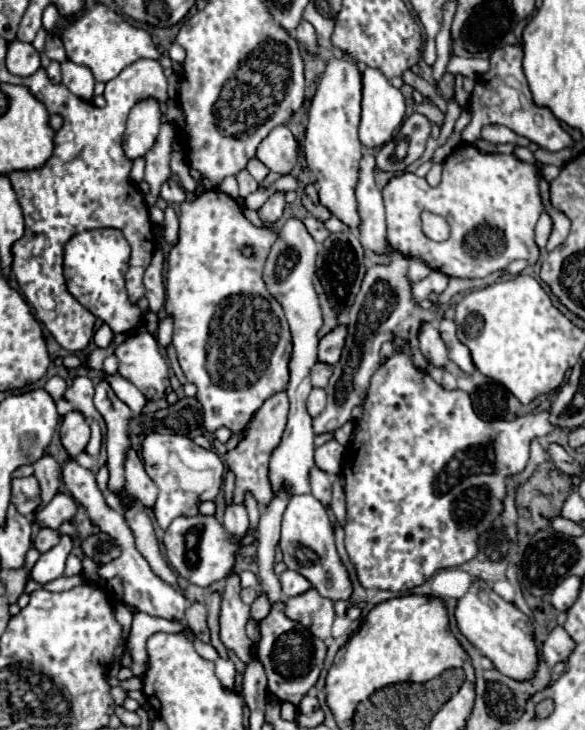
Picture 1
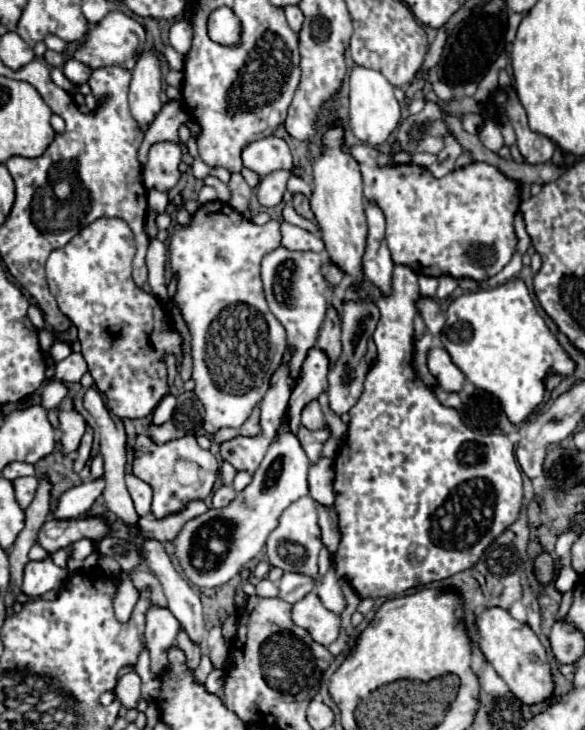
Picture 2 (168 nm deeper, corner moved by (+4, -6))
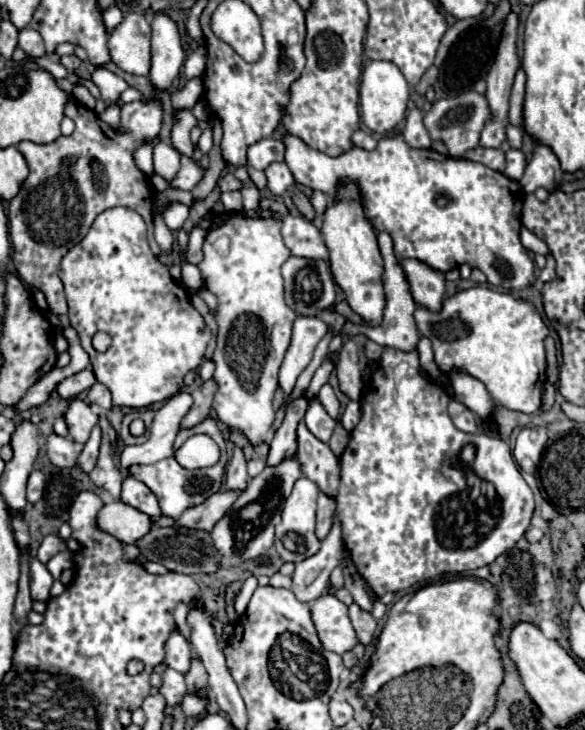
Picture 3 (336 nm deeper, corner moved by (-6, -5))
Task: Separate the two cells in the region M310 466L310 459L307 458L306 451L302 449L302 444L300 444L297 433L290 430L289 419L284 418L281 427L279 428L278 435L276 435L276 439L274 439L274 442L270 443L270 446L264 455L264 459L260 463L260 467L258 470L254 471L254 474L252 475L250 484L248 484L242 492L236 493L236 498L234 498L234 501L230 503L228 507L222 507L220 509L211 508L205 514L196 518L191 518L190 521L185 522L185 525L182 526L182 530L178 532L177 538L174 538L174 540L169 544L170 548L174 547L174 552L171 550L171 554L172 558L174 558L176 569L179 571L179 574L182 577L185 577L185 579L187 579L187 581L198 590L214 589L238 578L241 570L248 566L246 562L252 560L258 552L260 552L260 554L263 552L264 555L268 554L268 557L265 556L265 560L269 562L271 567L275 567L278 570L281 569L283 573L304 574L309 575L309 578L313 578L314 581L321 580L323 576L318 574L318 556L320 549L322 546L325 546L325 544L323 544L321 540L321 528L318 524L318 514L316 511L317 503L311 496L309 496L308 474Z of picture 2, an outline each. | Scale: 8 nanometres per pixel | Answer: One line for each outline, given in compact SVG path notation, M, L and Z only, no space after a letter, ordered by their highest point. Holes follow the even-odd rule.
M284 418L276 439L270 443L260 467L252 475L250 484L242 492L236 493L236 498L228 507L211 508L205 514L185 522L177 538L169 544L170 548L174 547L174 552L171 550L171 554L179 574L198 590L214 589L238 578L241 570L248 566L246 562L252 560L258 552L260 554L264 552L268 535L278 527L282 512L298 498L309 495L310 466L310 459L307 458L306 451L302 449L297 433L290 430L289 419Z
M307 495L292 502L280 515L278 527L267 538L263 554L271 567L281 569L283 573L296 573L309 575L314 581L321 580L318 574L318 556L325 544L321 540L321 528L318 524L317 503Z

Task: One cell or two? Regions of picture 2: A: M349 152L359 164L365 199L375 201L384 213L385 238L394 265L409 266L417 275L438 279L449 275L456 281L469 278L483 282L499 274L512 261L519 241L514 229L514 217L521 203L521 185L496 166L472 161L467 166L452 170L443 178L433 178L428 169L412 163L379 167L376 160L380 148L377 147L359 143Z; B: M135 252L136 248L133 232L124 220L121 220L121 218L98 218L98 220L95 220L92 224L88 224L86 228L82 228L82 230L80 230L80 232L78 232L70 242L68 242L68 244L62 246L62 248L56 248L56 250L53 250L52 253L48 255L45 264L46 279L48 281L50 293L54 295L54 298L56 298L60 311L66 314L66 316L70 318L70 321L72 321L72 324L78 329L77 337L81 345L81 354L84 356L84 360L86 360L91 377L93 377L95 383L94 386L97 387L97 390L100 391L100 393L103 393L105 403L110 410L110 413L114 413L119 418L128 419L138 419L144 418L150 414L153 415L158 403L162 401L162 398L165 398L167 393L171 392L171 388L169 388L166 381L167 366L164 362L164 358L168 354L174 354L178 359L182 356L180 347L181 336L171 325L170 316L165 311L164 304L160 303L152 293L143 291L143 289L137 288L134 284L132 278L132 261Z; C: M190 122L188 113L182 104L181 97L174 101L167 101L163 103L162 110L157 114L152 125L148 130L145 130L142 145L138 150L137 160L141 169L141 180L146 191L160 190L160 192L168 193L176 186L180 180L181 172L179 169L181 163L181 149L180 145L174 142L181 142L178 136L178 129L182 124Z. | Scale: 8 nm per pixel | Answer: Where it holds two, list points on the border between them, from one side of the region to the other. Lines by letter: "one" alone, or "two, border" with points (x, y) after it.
A: one
B: one
C: two, border (173, 142), (168, 140), (156, 142), (147, 151), (146, 161), (142, 168)

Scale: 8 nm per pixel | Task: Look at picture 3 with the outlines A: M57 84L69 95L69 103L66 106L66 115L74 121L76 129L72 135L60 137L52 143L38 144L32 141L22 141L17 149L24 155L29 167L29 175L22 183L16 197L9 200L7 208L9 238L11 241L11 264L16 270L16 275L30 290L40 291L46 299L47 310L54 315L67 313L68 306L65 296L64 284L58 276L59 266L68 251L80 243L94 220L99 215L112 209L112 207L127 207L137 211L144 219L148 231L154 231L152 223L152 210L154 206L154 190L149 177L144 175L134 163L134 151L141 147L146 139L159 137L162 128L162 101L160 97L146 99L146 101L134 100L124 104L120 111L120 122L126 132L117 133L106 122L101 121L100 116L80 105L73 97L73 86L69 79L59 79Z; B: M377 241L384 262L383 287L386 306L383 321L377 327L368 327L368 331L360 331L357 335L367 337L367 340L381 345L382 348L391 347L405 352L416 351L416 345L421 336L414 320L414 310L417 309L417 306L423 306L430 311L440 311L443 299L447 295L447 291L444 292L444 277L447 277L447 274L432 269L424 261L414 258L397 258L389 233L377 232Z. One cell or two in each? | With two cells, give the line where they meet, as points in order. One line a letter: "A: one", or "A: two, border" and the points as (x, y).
A: one
B: two, border (399, 259), (397, 264), (407, 282), (412, 300), (417, 305)

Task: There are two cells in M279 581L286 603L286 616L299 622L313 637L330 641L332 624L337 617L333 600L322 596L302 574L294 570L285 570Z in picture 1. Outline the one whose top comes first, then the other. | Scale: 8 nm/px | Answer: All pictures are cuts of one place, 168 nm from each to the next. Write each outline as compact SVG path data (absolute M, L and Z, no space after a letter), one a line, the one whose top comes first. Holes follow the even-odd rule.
M287 569L279 576L281 591L284 599L293 598L312 588L312 584L298 572Z
M316 588L293 598L284 599L285 614L307 629L313 637L331 640L332 624L337 617L333 600L322 596Z

